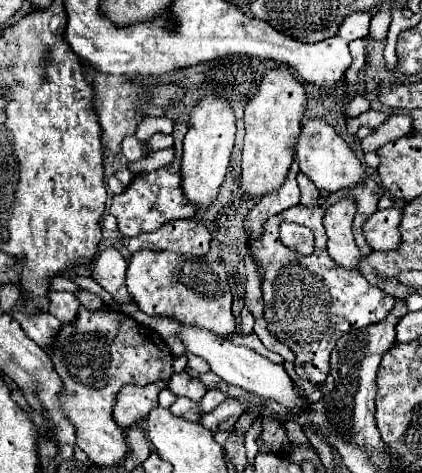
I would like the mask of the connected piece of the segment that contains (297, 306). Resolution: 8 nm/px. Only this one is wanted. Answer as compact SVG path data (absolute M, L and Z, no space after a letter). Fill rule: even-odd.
M293 206L281 214L271 216L259 236L249 234L247 248L261 272L261 292L265 310L263 316L269 324L269 332L295 352L294 367L303 380L319 384L329 374L329 354L335 340L351 330L361 330L369 324L385 320L393 308L393 296L381 288L371 286L359 272L359 268L339 266L327 252L327 236L323 230L323 206ZM295 222L307 224L315 234L315 252L309 256L297 256L297 252L285 248L279 238L279 224Z

